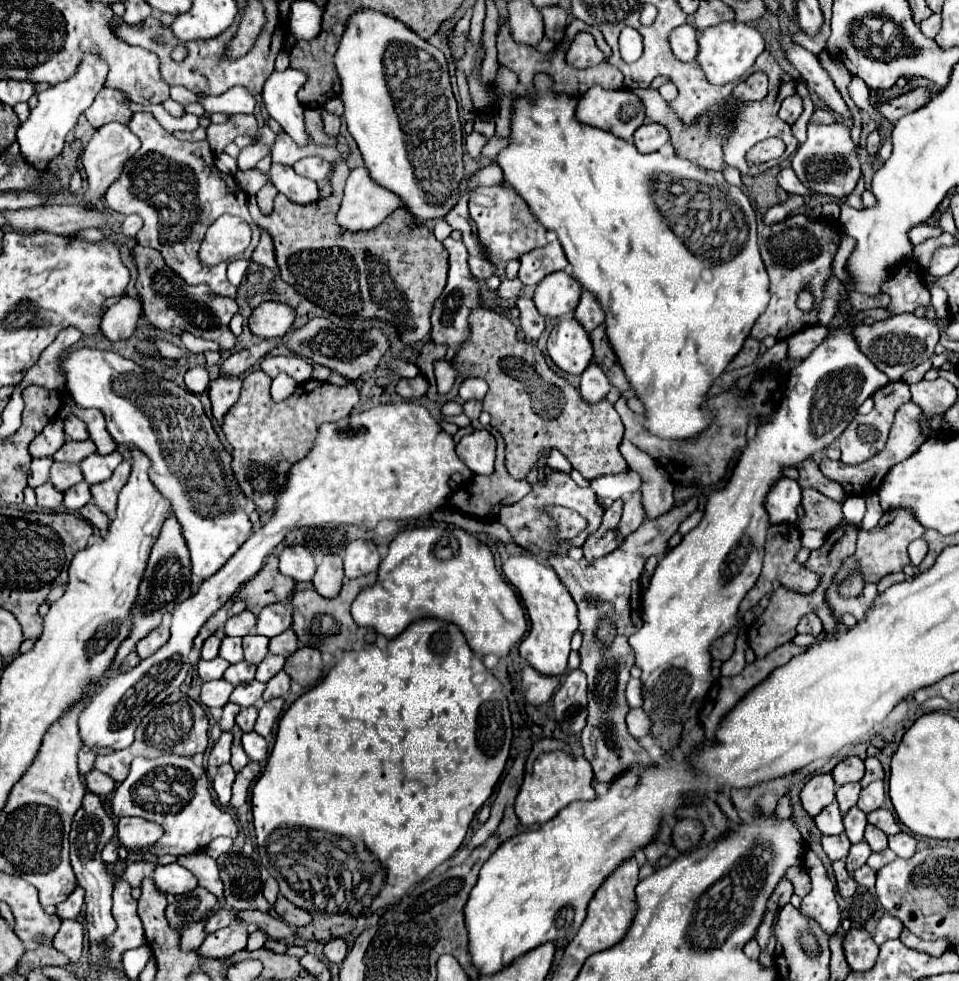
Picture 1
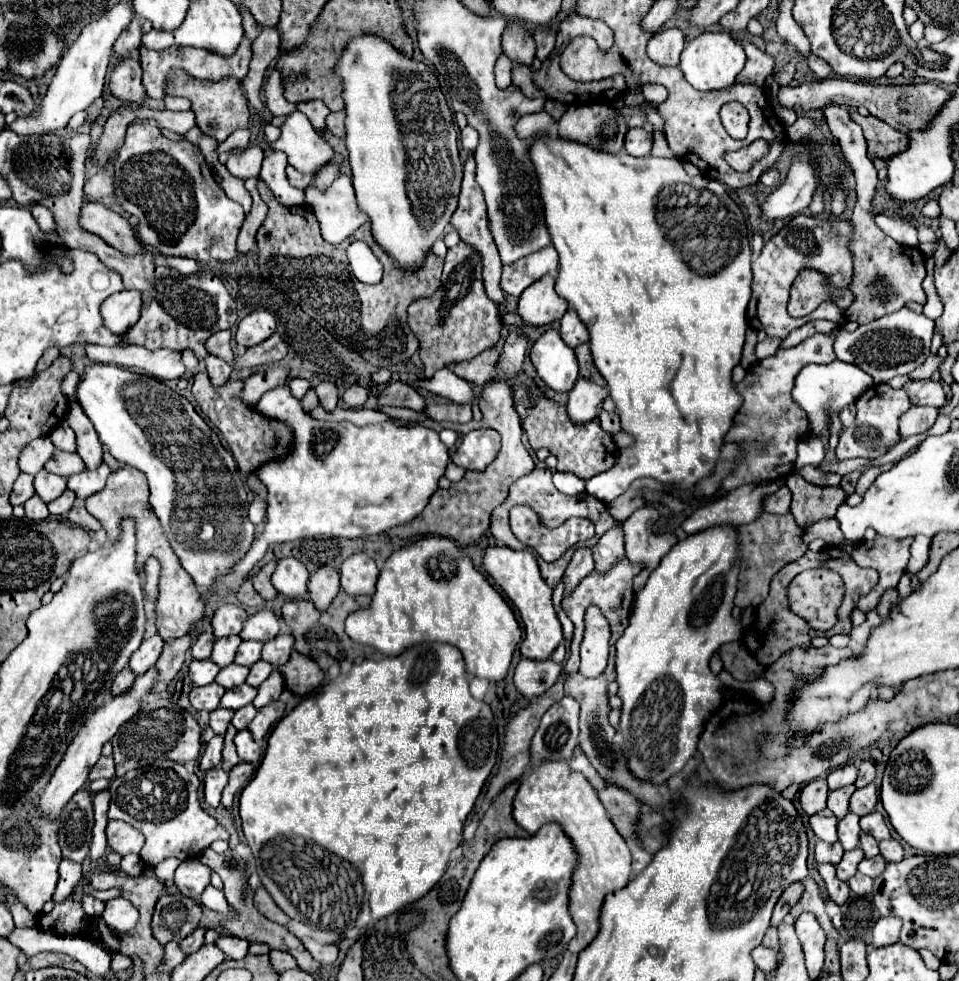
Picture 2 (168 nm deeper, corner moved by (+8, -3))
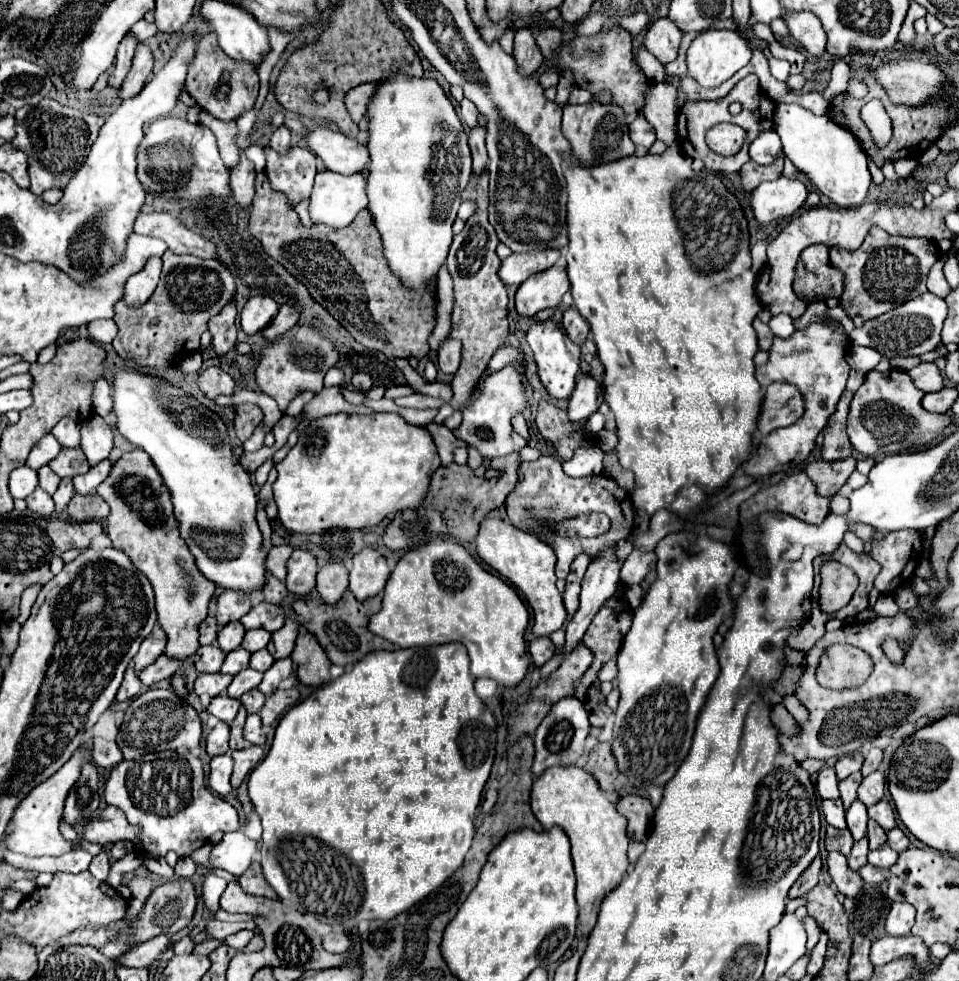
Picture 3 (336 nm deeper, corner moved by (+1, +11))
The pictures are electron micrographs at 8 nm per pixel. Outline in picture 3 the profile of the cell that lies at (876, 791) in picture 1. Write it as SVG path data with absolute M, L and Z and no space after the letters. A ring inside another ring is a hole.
M880 770L872 772L870 776L866 776L862 780L862 784L858 786L858 800L866 806L876 804L878 800L882 800L886 794L886 778Z

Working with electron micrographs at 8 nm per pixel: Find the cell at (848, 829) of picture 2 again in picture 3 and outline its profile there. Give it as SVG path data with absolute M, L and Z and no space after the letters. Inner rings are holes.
M854 800L852 806L846 812L846 822L848 822L848 830L852 832L854 840L860 840L866 836L866 822L868 822L868 814L866 814L866 806L860 800Z

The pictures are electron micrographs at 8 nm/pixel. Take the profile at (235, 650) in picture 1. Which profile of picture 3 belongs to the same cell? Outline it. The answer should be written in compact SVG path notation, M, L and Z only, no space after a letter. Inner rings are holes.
M228 622L226 626L222 626L222 630L218 632L218 640L216 644L228 654L232 650L236 650L244 638L244 626L240 626L240 622Z

